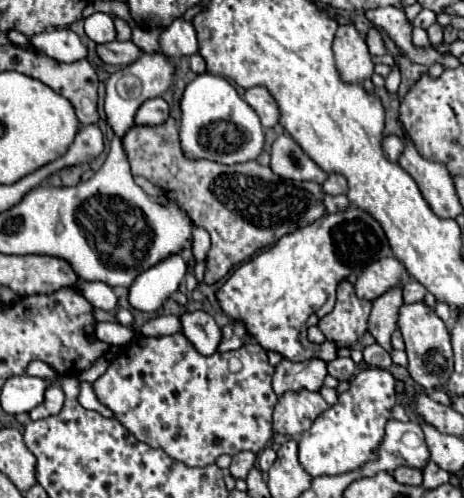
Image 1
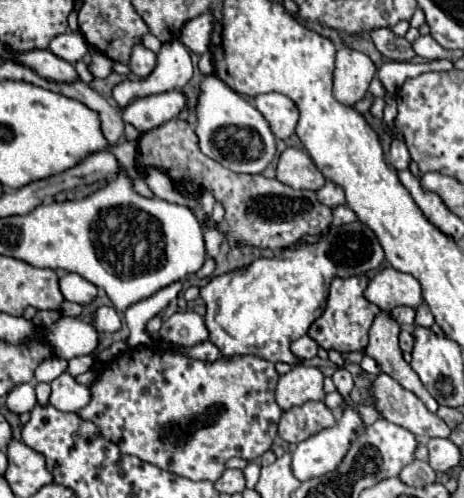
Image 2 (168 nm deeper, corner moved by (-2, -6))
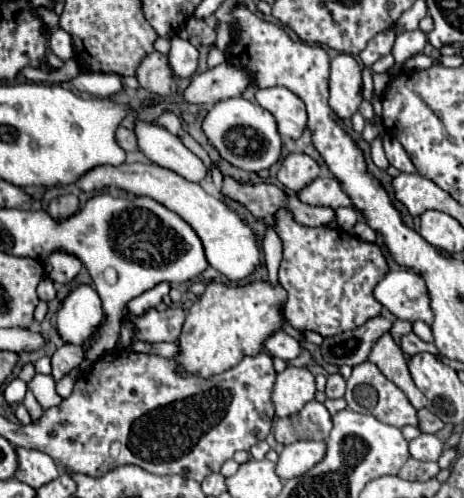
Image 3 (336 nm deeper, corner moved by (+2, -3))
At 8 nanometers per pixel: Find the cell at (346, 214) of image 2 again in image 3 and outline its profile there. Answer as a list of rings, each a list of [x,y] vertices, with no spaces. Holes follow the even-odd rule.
[[[341,207],[341,209],[337,209],[337,219],[335,219],[335,223],[337,223],[339,229],[343,229],[343,231],[351,231],[353,225],[355,225],[357,221],[359,221],[359,215],[357,215],[355,209],[349,209],[349,207]]]

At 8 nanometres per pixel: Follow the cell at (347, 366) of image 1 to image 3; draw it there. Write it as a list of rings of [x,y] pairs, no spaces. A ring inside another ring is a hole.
[[[339,373],[327,377],[327,389],[325,389],[325,395],[327,395],[329,399],[339,399],[339,397],[345,395],[345,379],[343,379]]]

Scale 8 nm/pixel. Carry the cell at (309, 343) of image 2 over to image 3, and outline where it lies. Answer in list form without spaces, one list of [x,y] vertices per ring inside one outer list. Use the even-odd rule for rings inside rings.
[[[277,331],[273,335],[269,335],[263,343],[263,349],[271,355],[271,357],[279,357],[283,361],[291,361],[301,353],[301,347],[297,343],[297,339],[289,337],[285,331]]]

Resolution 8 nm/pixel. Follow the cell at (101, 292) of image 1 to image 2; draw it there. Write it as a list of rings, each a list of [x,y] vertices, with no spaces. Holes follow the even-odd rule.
[[[61,274],[59,286],[65,300],[75,304],[91,304],[97,298],[97,288],[79,274]]]

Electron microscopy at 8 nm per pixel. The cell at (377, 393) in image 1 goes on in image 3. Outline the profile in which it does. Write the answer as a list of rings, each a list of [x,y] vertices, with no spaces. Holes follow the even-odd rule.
[[[295,441],[283,447],[275,473],[287,481],[307,473],[313,465],[317,465],[325,455],[323,441]]]

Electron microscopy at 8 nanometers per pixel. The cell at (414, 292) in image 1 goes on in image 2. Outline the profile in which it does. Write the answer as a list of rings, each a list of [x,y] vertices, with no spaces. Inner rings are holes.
[[[397,306],[397,308],[391,310],[391,314],[395,316],[395,320],[397,320],[401,326],[413,326],[413,320],[415,320],[415,308]]]

